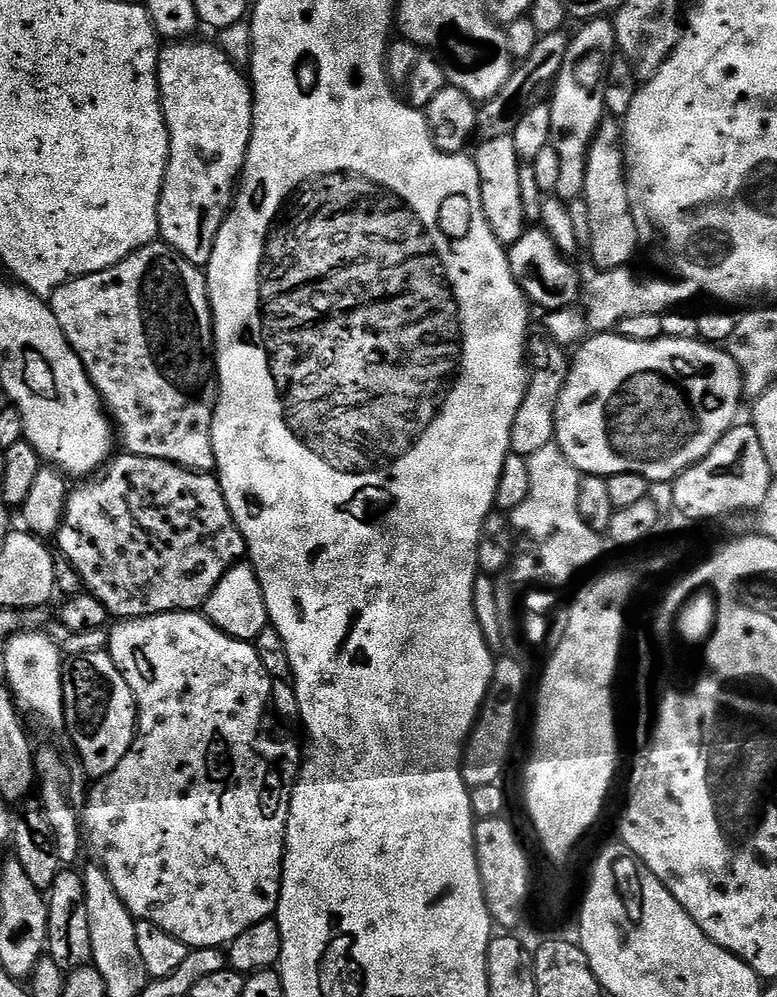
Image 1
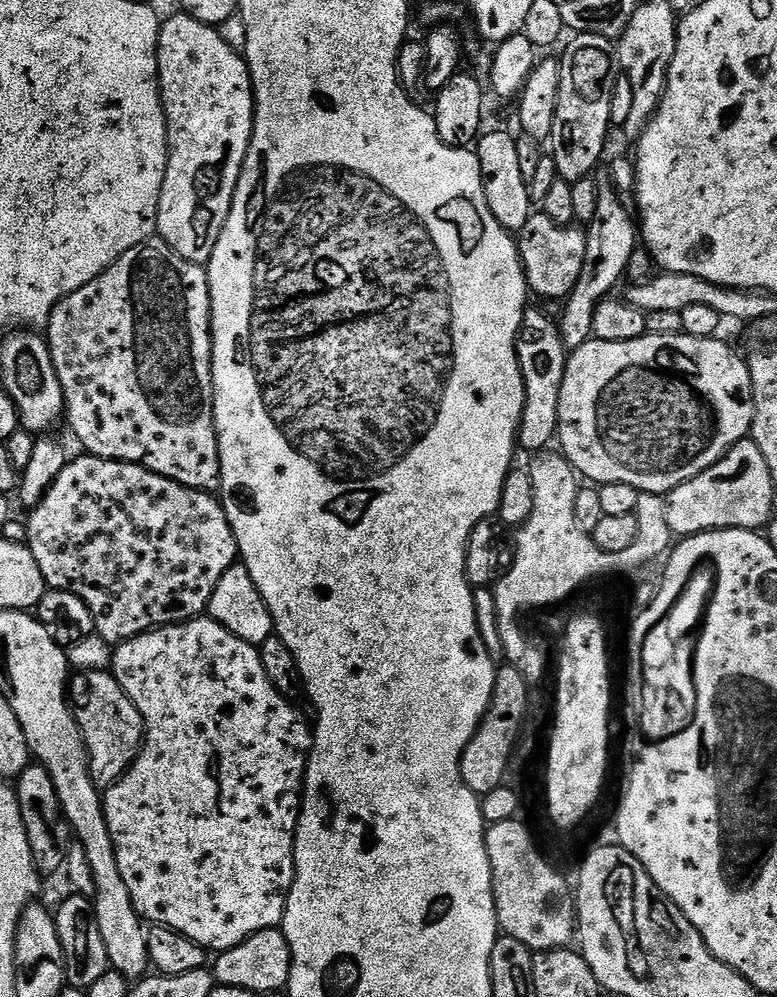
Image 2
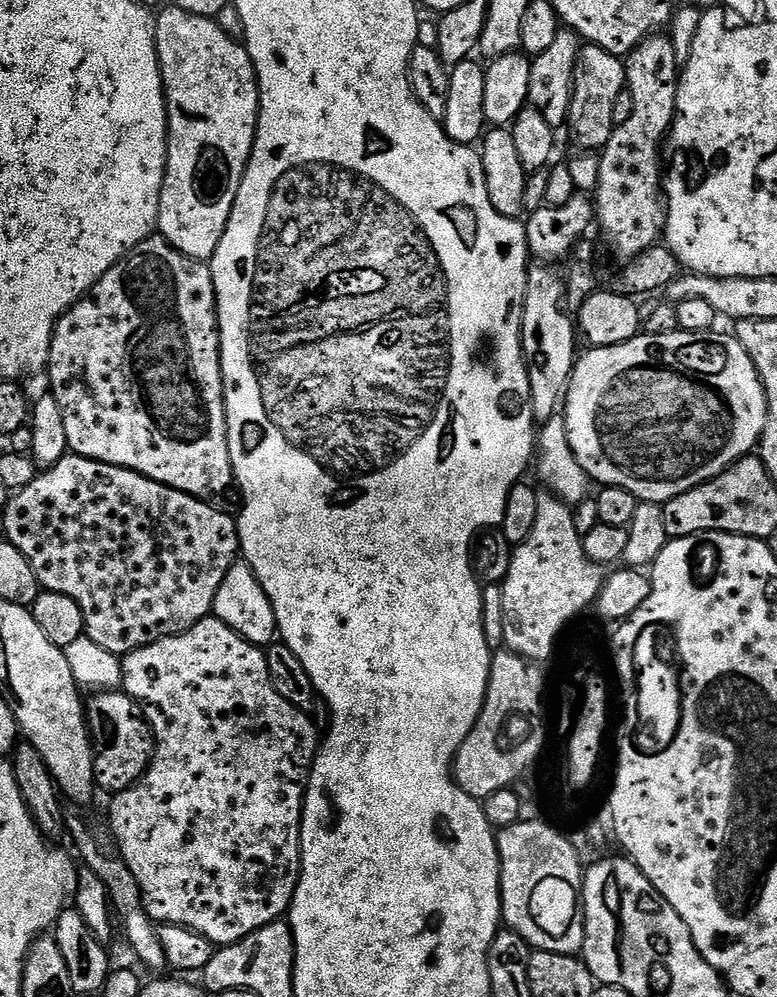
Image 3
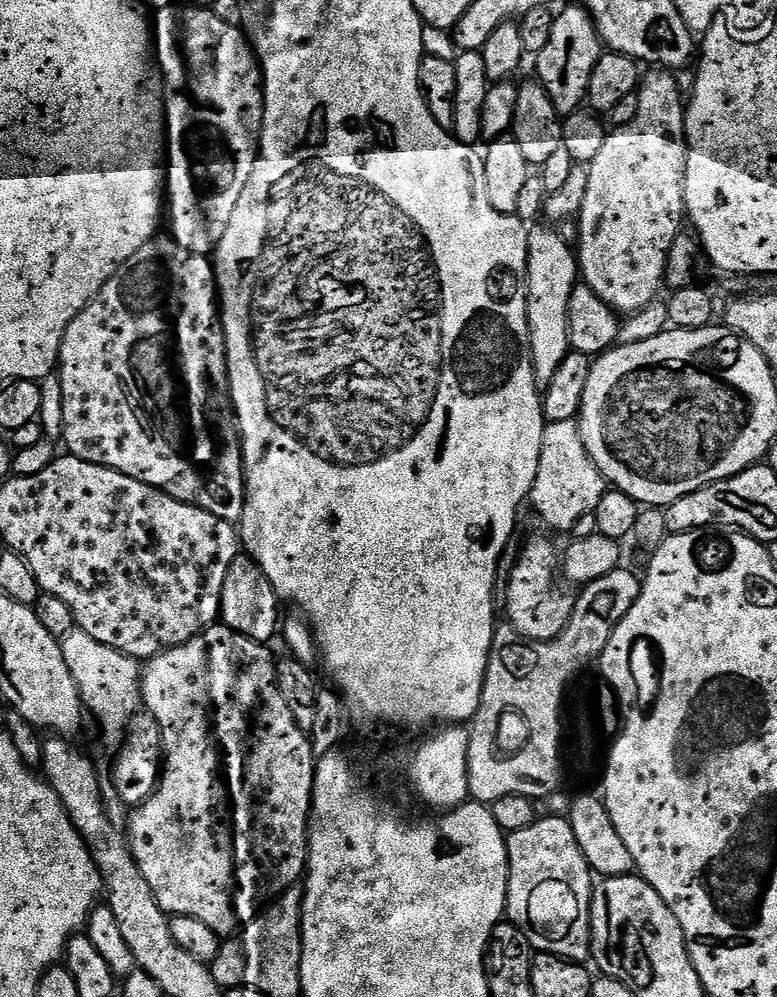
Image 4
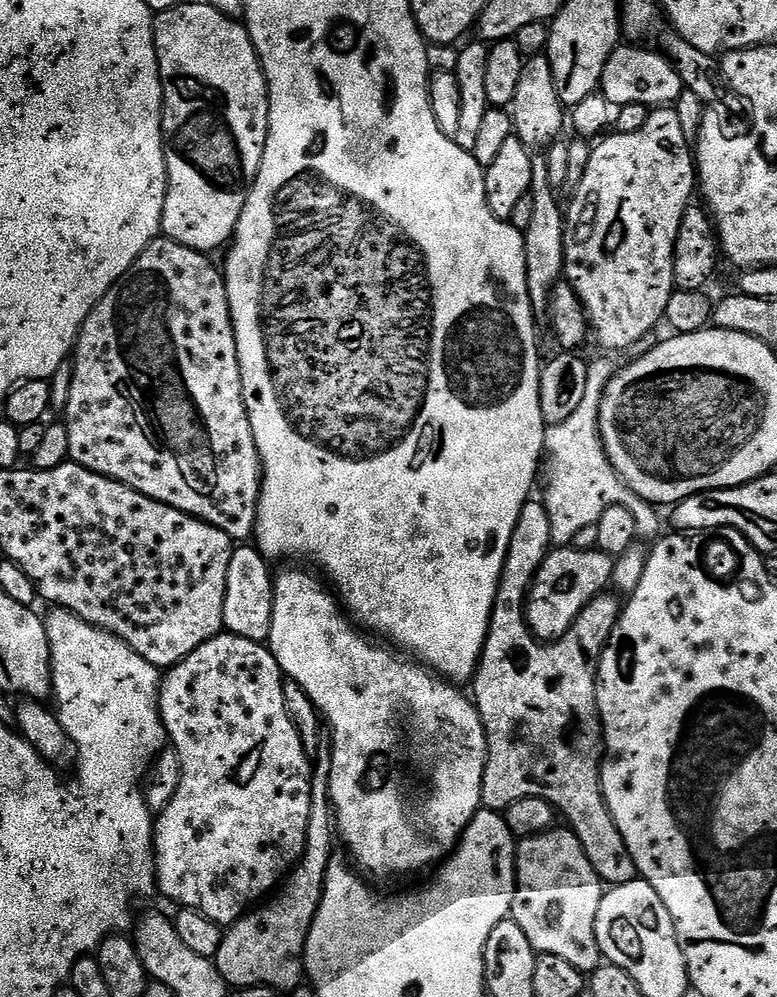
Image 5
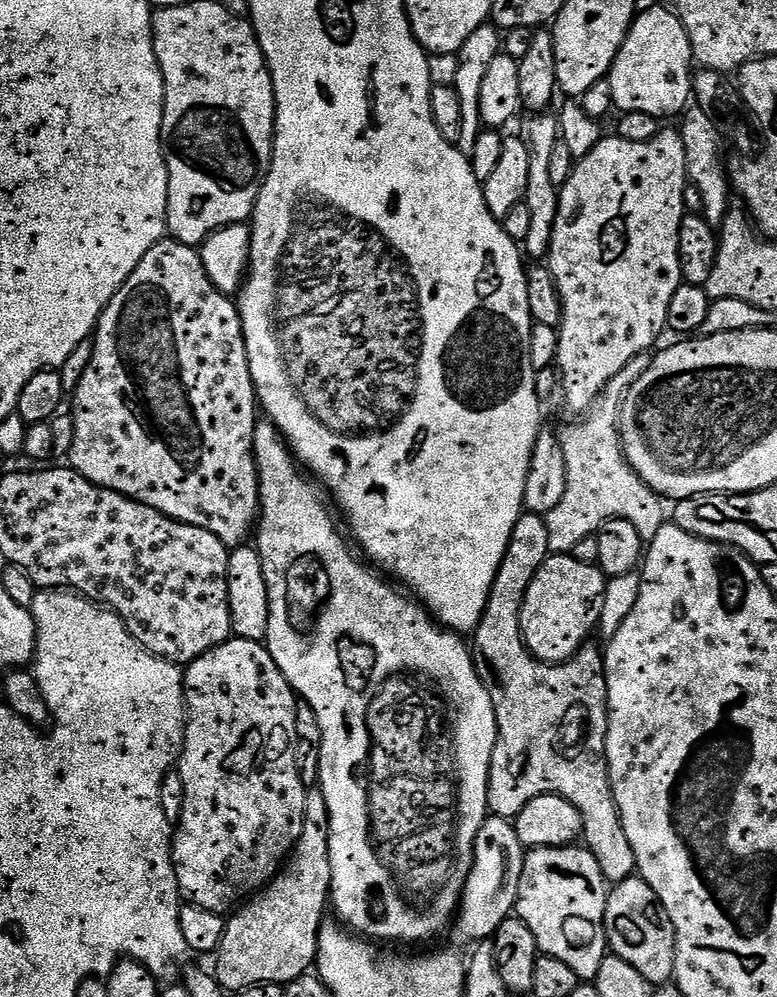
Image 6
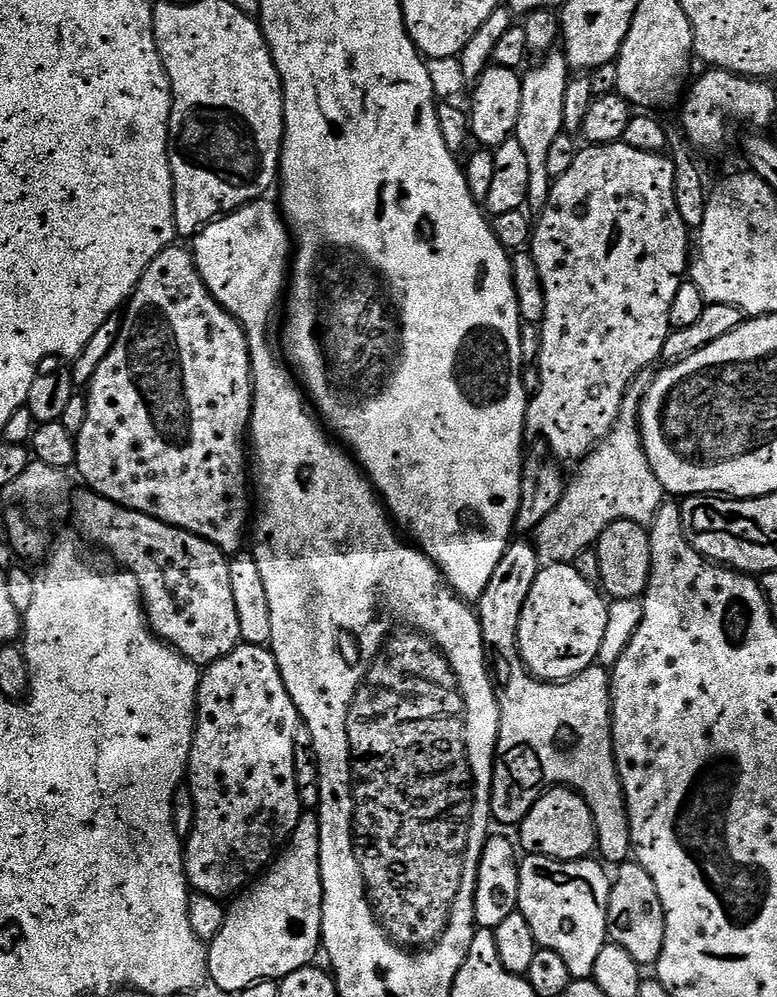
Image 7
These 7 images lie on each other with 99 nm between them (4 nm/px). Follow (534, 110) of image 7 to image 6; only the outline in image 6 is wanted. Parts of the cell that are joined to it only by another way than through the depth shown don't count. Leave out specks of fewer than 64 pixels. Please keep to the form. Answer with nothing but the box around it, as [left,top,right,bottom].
[522,114,560,262]

